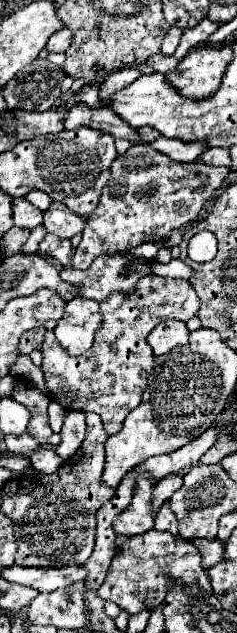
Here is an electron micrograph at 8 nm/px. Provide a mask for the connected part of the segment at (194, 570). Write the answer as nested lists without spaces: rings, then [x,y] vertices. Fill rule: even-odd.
[[[151,529],[141,535],[135,535],[129,543],[117,549],[97,595],[101,599],[117,603],[127,613],[137,613],[141,609],[151,611],[163,603],[165,593],[167,589],[171,589],[173,583],[181,583],[183,587],[197,585],[201,591],[213,593],[209,575],[201,567],[201,553],[197,551],[197,547],[189,539],[181,539],[181,535]]]

